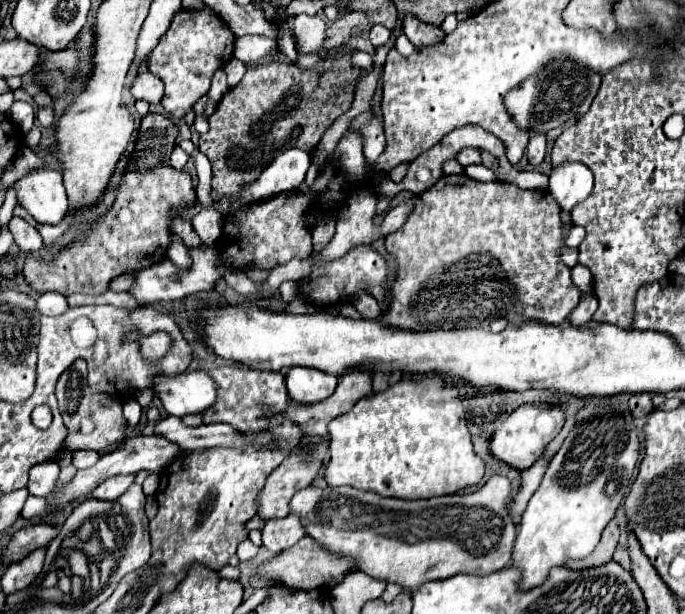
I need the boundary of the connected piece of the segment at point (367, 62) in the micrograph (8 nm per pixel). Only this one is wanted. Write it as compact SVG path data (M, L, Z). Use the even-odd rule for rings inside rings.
M352 49L352 51L350 51L350 61L352 61L356 67L360 67L360 69L366 69L366 71L372 69L372 57L370 57L368 53L364 53L364 51Z

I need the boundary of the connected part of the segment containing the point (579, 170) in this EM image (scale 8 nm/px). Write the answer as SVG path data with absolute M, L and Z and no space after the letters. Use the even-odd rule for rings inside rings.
M564 163L550 173L548 193L562 211L570 213L574 205L590 195L592 181L592 173L582 163Z

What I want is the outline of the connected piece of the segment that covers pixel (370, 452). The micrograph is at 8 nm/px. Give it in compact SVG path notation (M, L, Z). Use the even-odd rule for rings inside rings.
M400 381L392 387L388 387L386 391L378 393L378 395L368 395L364 399L360 399L348 413L336 417L328 429L330 429L330 463L326 467L326 481L330 487L340 487L340 485L350 485L354 489L360 489L360 491L374 491L378 493L380 497L396 497L396 499L430 499L430 497L436 497L436 495L450 495L450 493L456 493L464 487L470 487L470 485L476 485L482 475L484 475L484 463L480 457L476 457L474 449L472 449L472 441L470 441L470 433L468 433L468 427L466 427L466 419L464 419L464 409L462 405L458 403L458 399L454 397L456 393L454 391L440 391L440 385L438 389L432 387L430 383L416 383L416 381Z

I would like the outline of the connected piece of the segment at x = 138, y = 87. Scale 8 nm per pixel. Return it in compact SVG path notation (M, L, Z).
M140 73L132 85L132 95L136 99L144 99L148 103L160 103L164 97L162 81L152 73Z

